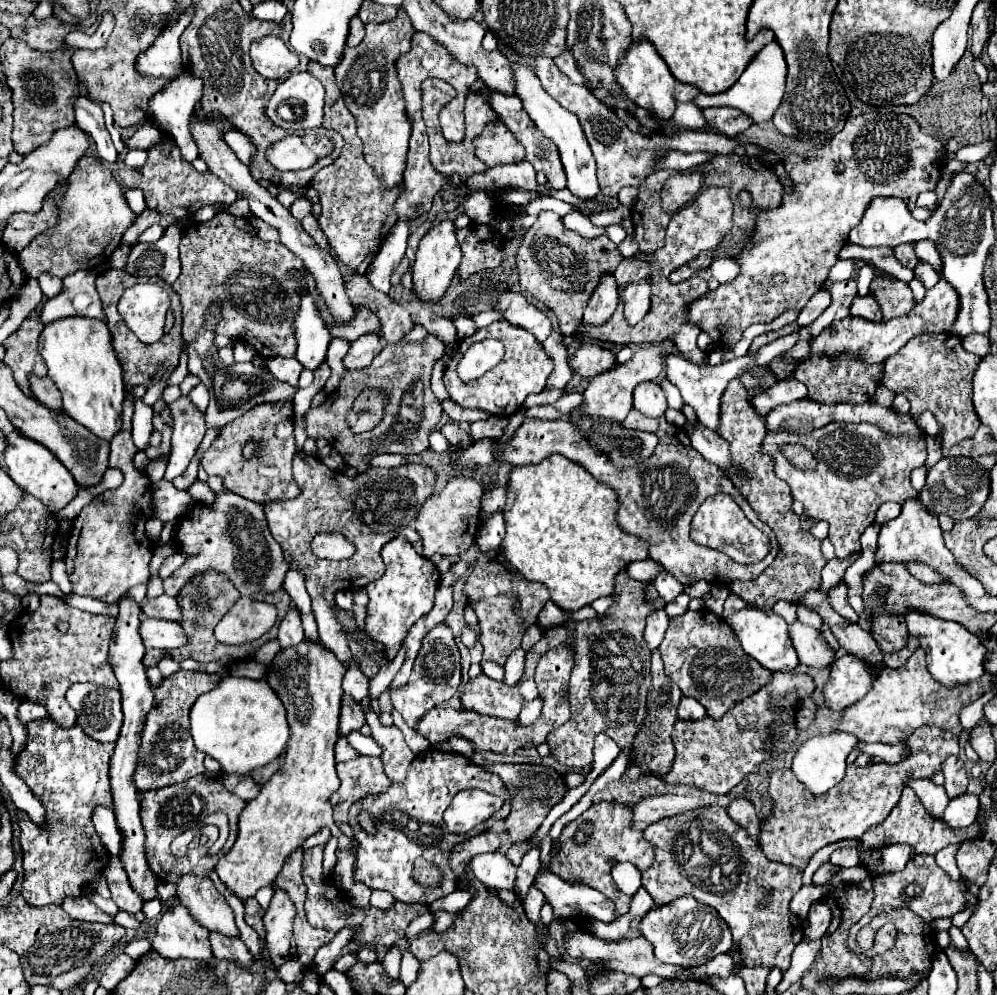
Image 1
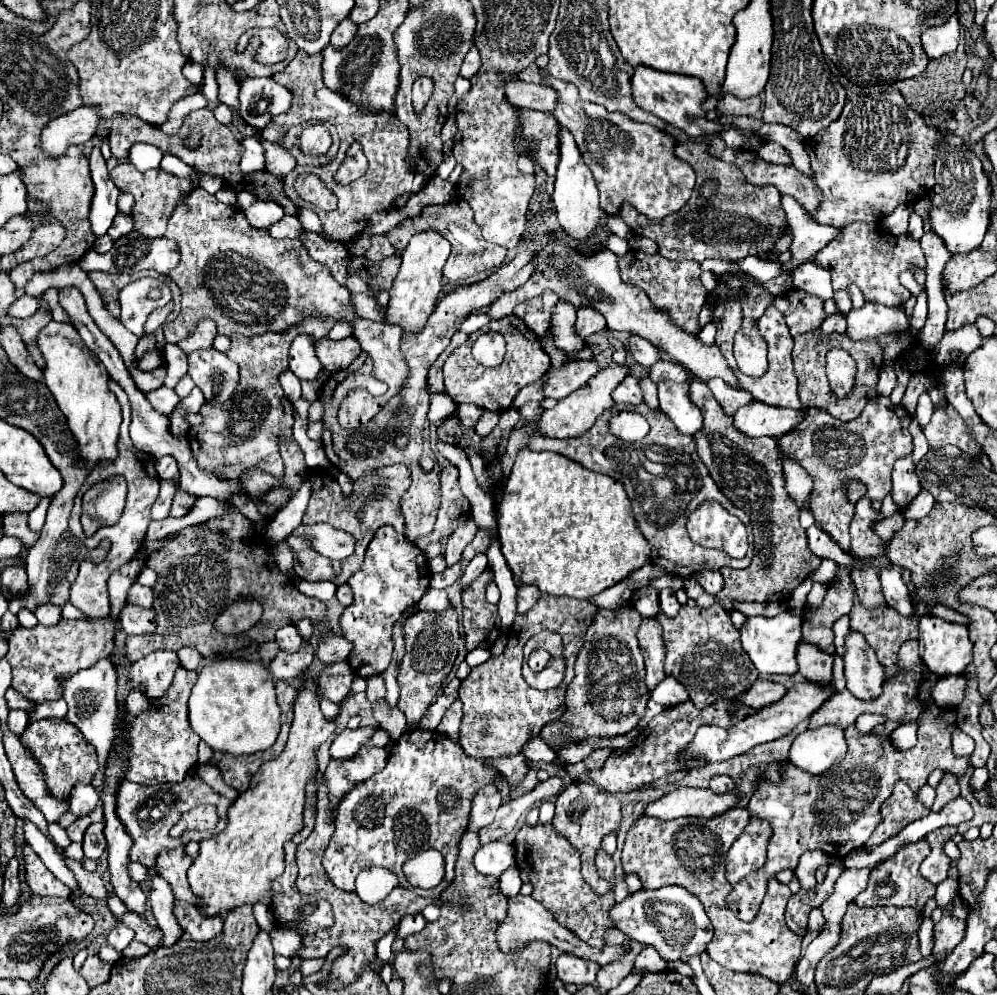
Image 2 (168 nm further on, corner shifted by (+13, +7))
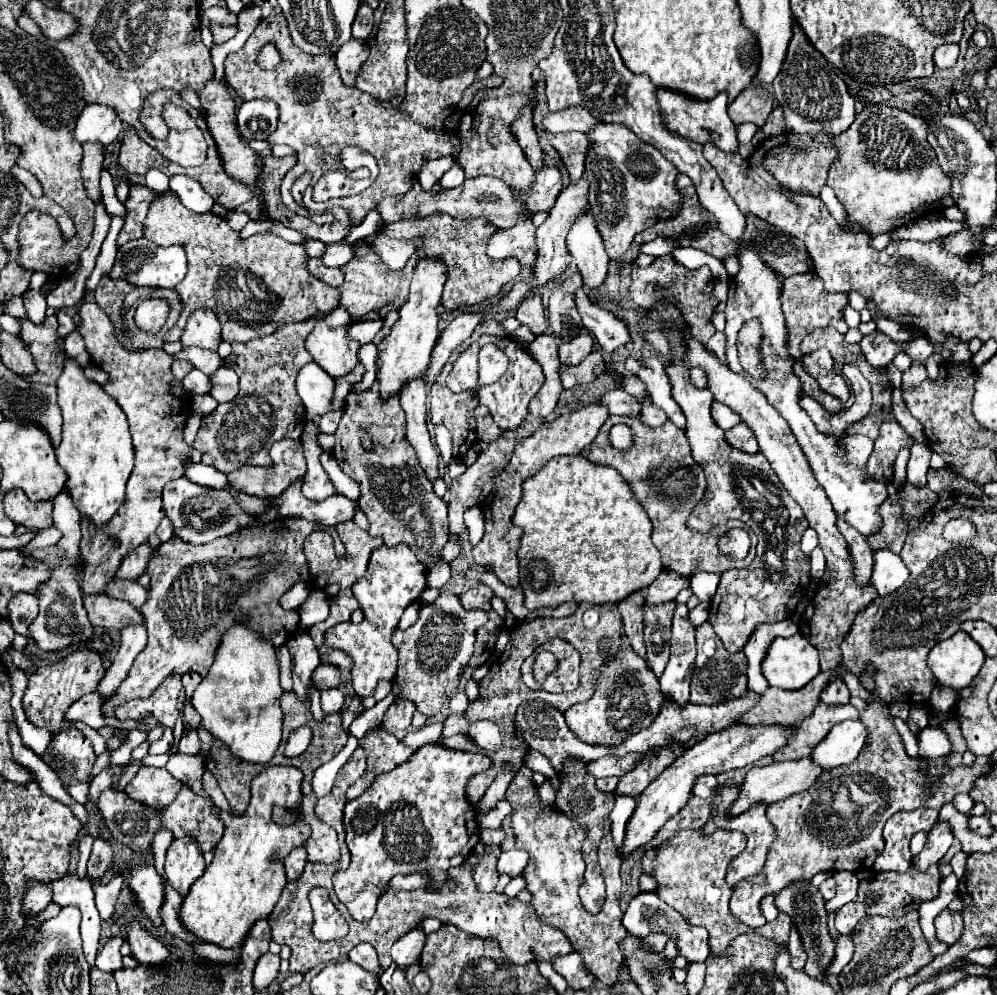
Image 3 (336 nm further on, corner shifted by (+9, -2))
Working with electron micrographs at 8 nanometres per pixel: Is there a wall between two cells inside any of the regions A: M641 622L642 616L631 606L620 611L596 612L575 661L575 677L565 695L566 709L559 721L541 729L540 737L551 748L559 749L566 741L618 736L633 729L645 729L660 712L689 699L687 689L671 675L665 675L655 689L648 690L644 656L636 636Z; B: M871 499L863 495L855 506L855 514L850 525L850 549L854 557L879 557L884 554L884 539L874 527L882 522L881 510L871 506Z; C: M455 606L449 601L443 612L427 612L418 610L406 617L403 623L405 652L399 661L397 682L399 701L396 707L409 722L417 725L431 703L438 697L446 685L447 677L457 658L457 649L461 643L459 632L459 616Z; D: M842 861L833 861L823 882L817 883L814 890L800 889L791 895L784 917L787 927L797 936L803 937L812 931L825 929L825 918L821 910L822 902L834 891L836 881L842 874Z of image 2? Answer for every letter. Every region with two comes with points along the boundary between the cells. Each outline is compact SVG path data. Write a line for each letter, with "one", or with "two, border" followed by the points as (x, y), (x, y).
A: two, border (650, 691), (645, 710), (635, 726), (636, 728)
B: one
C: one
D: two, border (820, 907), (816, 906), (808, 914), (807, 932)

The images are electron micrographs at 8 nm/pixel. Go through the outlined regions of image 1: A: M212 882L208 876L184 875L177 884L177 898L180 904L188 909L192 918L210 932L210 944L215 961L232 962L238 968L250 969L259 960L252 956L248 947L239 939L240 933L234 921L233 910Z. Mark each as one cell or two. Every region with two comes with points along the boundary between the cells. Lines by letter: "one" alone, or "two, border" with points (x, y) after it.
A: two, border (210, 932), (218, 931), (227, 936), (238, 937)

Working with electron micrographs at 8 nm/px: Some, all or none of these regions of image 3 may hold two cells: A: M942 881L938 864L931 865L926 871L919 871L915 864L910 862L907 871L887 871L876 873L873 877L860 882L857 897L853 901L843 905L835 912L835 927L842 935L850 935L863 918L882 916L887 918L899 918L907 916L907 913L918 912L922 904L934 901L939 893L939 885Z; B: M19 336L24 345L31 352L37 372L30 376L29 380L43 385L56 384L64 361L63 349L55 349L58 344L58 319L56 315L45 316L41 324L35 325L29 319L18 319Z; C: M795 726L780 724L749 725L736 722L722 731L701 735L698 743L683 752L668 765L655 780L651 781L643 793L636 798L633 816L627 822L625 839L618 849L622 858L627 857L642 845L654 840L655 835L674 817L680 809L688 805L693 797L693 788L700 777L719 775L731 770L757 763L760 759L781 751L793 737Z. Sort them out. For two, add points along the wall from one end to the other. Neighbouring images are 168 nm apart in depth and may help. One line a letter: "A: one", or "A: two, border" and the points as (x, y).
A: one
B: one
C: one

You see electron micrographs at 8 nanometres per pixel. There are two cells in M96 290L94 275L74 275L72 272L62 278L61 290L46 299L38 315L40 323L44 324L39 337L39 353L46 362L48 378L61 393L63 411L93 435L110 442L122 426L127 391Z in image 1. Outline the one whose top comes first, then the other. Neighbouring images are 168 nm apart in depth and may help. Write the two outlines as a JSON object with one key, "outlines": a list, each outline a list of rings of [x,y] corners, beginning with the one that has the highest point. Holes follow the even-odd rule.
{"outlines":[[[[65,275],[61,290],[46,299],[40,309],[40,323],[56,322],[61,318],[96,318],[106,320],[102,303],[94,287],[94,275]]],[[[61,318],[44,324],[39,342],[39,353],[46,362],[47,376],[61,393],[63,411],[93,435],[110,442],[122,426],[123,401],[127,398],[127,391],[107,321]]]]}

